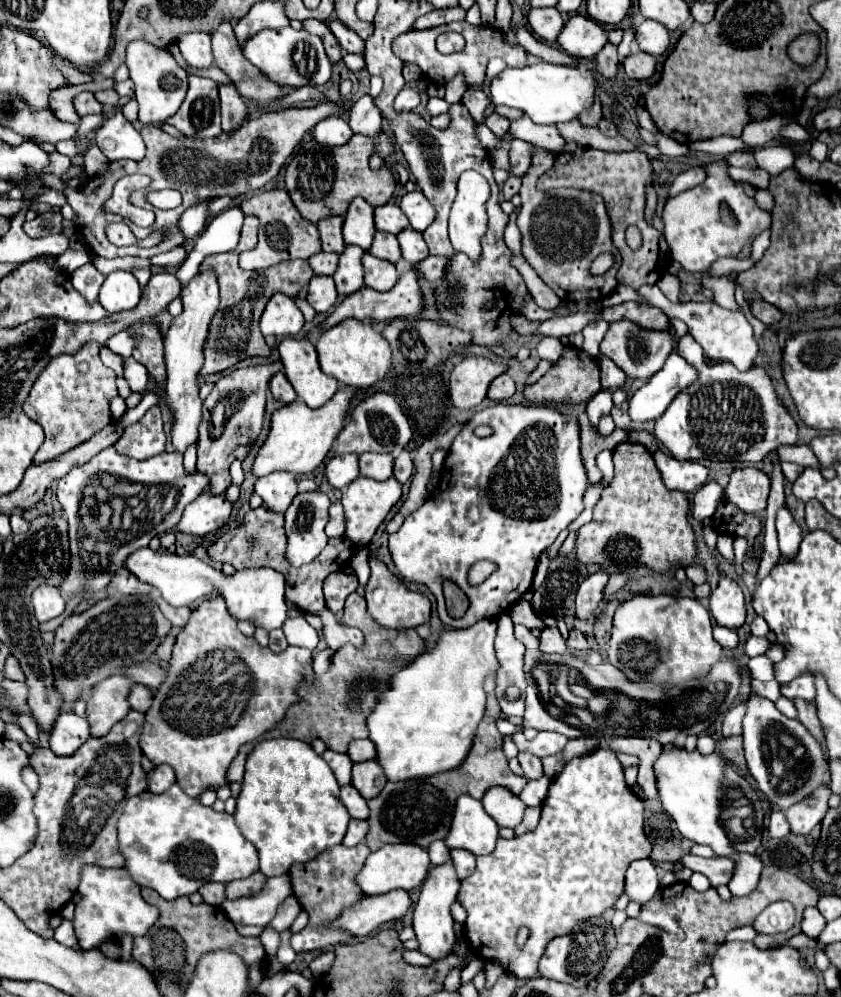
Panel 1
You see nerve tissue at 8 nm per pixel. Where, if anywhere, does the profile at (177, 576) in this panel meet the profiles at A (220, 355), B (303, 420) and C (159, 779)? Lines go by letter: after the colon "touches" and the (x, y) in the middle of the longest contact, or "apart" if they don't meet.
A: apart
B: apart
C: apart

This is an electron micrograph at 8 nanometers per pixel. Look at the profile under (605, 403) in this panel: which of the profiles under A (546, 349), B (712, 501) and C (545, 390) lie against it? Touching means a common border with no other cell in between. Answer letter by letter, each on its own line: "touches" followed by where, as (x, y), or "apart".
A: apart
B: apart
C: touches (593, 396)

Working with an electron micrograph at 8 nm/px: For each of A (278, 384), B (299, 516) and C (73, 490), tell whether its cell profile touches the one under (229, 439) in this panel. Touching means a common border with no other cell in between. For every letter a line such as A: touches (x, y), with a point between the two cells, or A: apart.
A: touches (271, 378)
B: apart
C: touches (207, 475)

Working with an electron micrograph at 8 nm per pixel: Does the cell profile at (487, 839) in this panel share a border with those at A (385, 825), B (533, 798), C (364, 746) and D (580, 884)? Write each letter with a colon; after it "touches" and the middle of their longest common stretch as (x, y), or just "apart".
A: touches (454, 809)
B: apart
C: apart
D: touches (489, 852)

